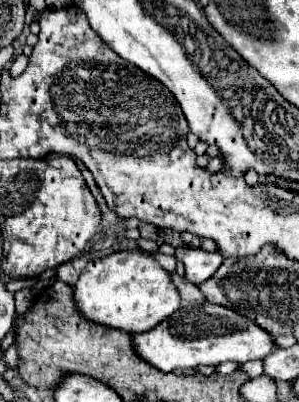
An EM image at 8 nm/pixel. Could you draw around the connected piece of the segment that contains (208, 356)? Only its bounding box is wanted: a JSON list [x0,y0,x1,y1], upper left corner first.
[133,303,275,371]

